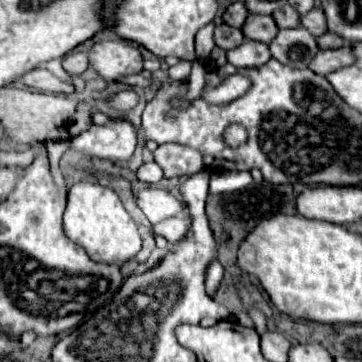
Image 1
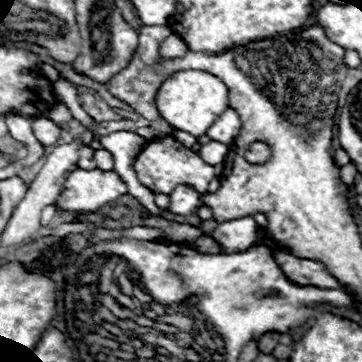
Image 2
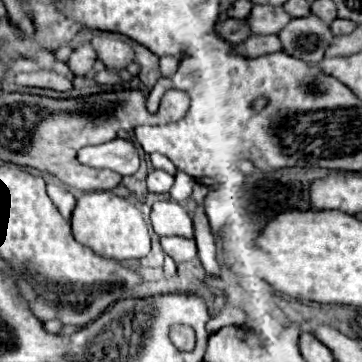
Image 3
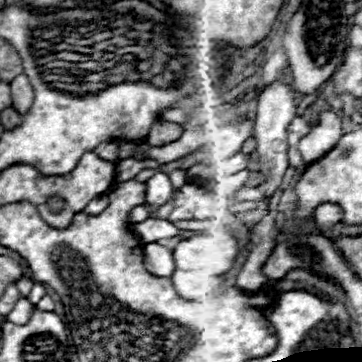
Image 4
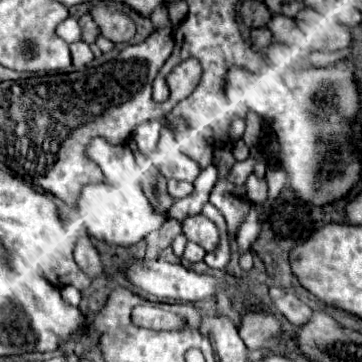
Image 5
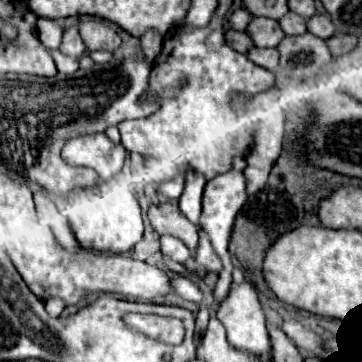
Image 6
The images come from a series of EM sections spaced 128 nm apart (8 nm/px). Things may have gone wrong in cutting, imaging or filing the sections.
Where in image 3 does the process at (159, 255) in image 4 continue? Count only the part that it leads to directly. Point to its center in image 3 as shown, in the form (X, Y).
(120, 155)

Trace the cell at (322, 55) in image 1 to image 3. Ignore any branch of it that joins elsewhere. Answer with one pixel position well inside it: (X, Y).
(344, 46)

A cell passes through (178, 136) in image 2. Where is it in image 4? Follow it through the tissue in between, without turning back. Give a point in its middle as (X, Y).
(152, 229)

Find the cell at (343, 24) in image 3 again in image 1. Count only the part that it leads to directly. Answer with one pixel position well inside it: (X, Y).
(328, 42)

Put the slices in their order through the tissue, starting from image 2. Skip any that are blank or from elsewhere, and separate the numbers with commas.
2, 4, 5, 6, 3, 1

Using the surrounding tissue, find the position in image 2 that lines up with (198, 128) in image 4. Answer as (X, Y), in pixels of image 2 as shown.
(121, 222)

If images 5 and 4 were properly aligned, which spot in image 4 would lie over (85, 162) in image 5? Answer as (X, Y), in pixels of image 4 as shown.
(155, 289)

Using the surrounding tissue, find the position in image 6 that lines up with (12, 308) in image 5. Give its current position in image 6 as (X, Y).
(1, 310)

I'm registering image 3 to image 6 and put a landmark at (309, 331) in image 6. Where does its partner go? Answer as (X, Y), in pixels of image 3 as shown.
(314, 315)

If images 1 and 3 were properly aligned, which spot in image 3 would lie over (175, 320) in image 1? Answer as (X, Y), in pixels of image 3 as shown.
(180, 327)

